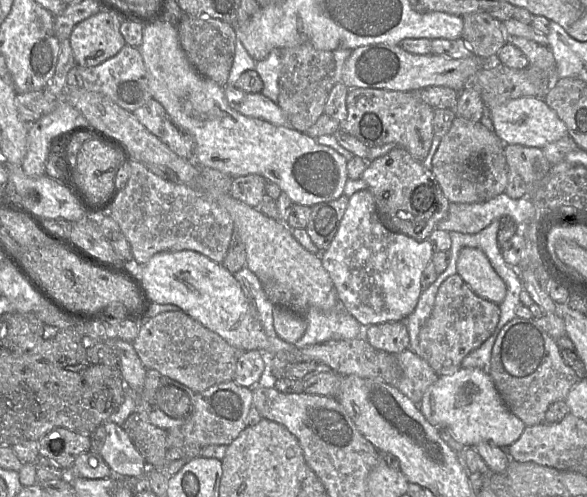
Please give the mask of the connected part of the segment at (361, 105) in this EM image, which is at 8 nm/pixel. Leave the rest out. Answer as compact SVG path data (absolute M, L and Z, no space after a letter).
M353 87L348 89L346 108L347 117L341 123L341 128L356 137L367 147L396 144L398 147L407 150L419 162L423 162L427 157L434 137L434 108L425 103L417 92Z

